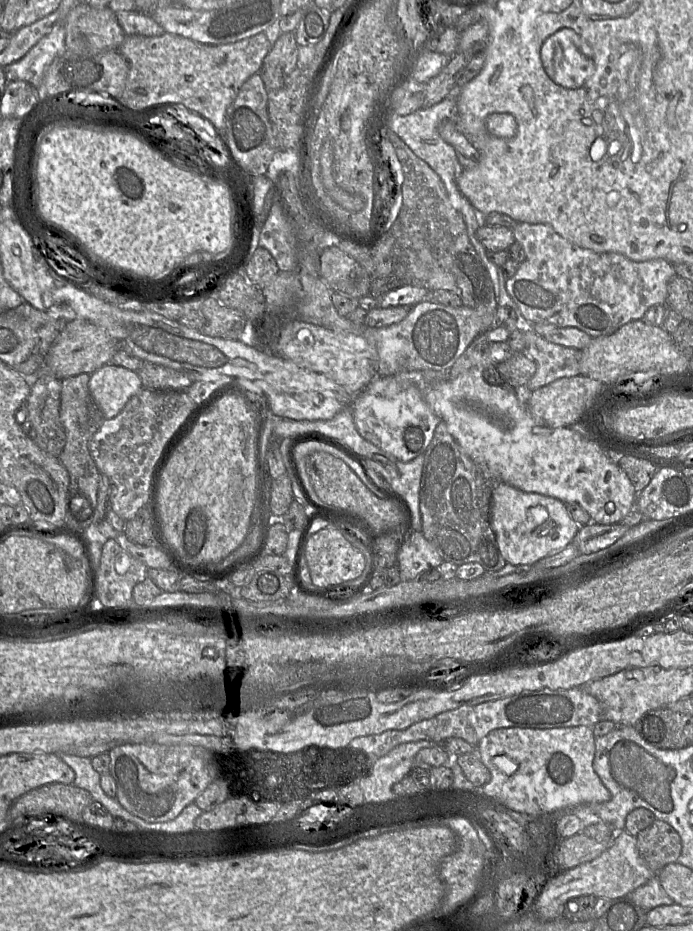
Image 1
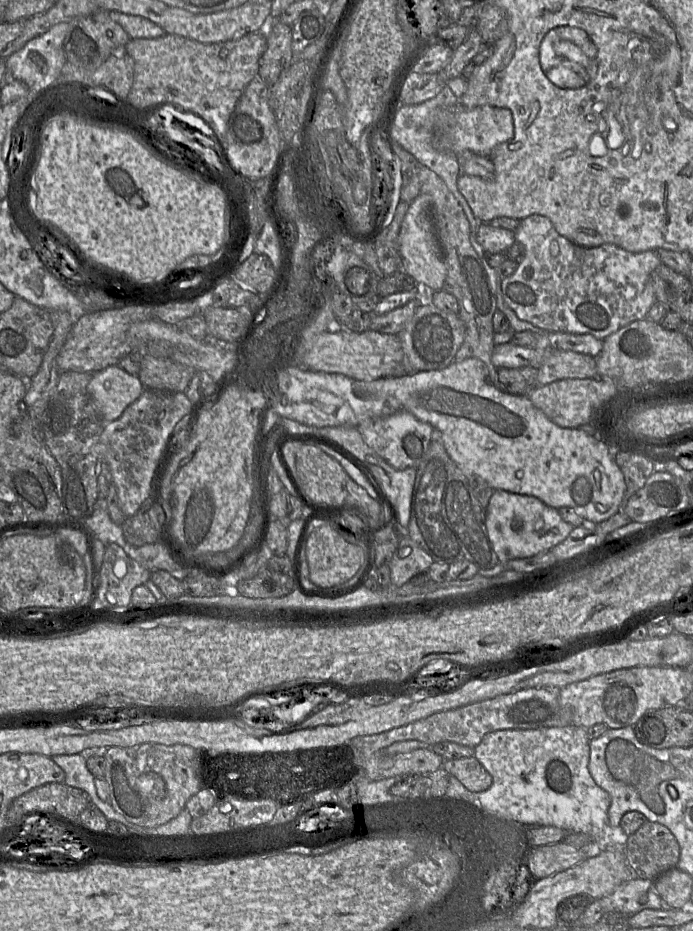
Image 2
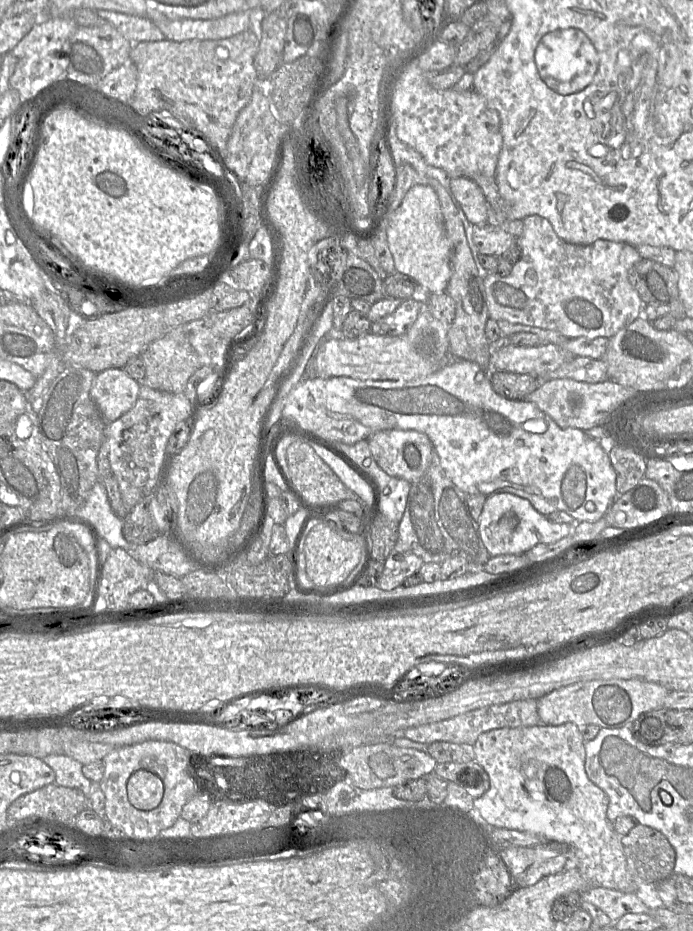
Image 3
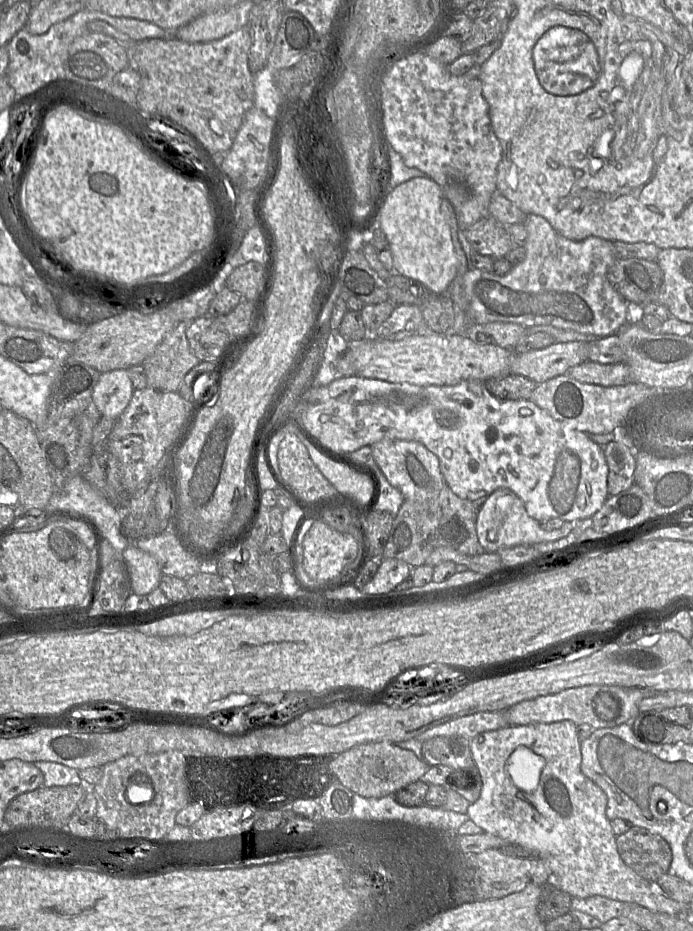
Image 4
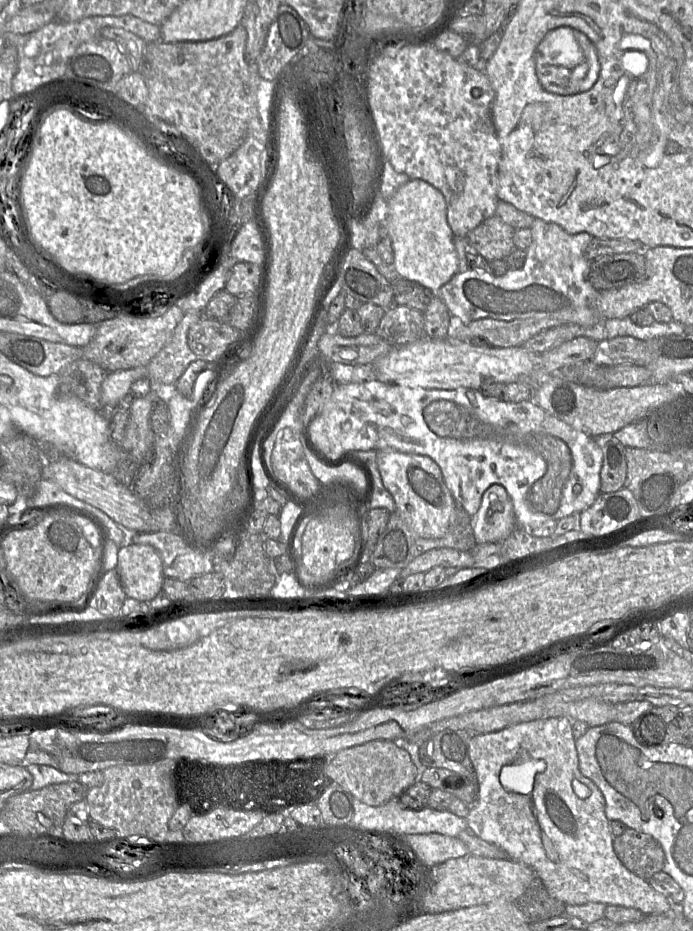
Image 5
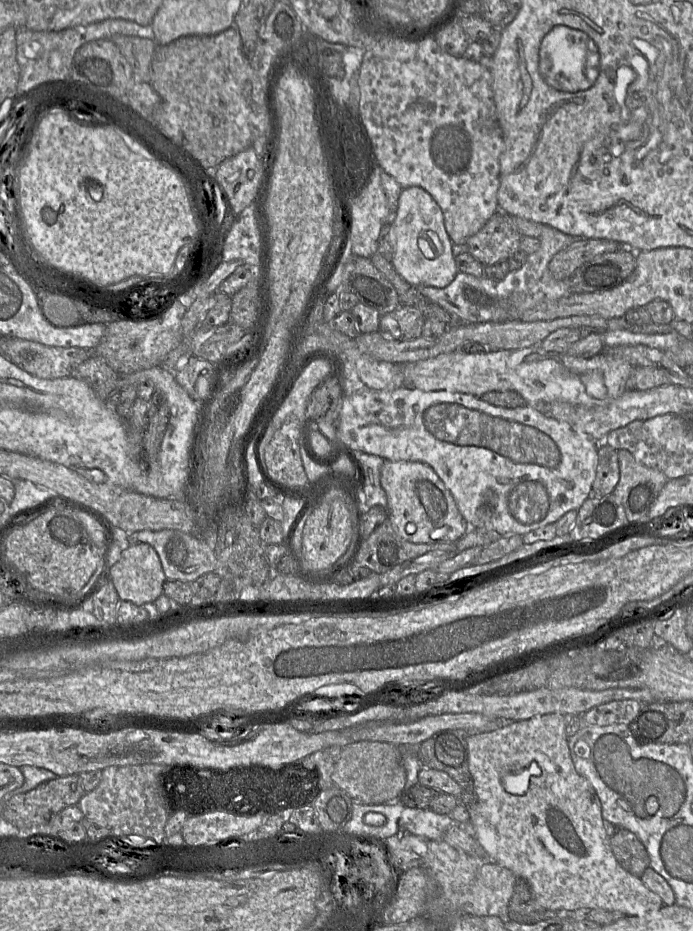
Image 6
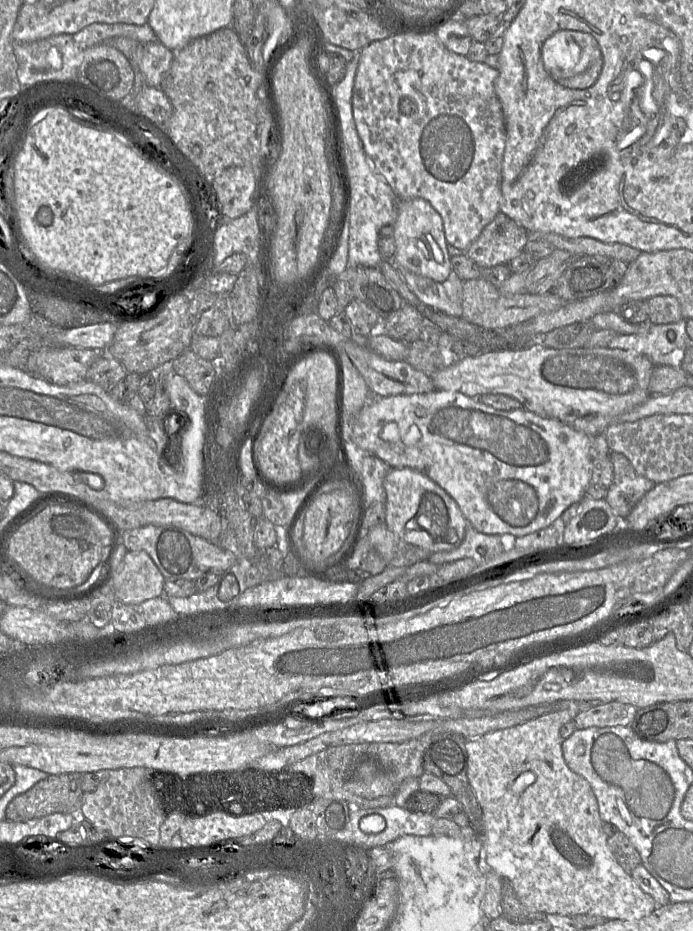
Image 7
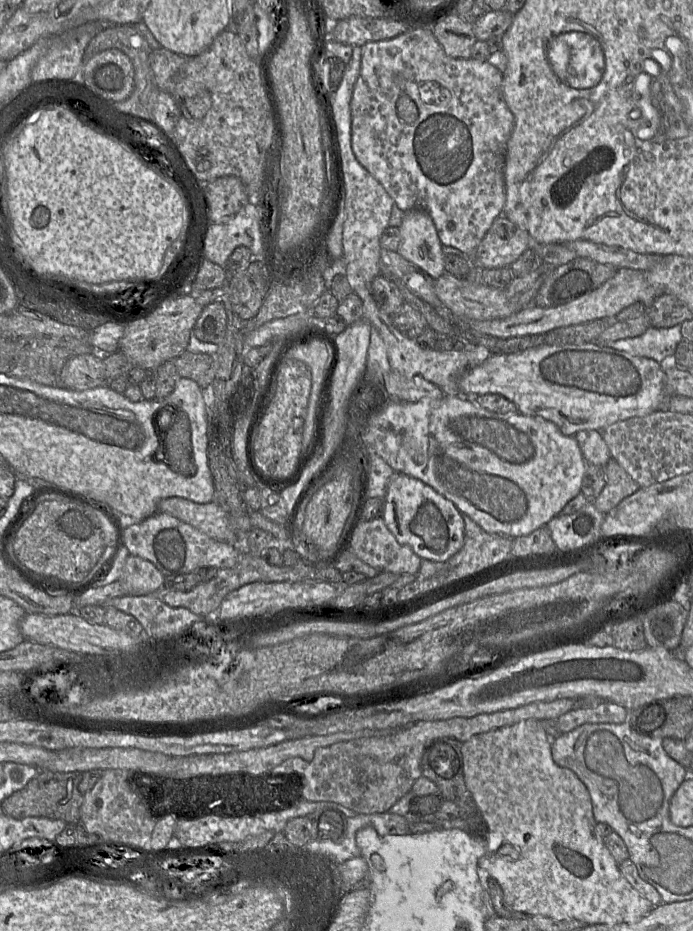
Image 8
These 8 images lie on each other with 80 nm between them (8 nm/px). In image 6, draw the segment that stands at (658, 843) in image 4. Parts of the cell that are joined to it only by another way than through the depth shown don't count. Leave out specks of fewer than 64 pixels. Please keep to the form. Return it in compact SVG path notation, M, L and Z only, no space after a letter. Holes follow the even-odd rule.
M621 828L609 838L609 842L619 865L631 875L641 877L649 867L650 859L639 838L631 831Z

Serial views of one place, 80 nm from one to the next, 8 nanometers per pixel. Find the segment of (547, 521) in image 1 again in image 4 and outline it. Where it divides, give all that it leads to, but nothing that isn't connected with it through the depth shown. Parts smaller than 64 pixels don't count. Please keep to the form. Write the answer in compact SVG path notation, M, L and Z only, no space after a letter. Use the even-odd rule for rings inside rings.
M499 488L493 491L479 507L476 532L479 543L485 552L497 552L505 547L558 540L567 536L578 523L580 521L564 521L559 529L543 530L540 522L528 515L520 497L510 489Z

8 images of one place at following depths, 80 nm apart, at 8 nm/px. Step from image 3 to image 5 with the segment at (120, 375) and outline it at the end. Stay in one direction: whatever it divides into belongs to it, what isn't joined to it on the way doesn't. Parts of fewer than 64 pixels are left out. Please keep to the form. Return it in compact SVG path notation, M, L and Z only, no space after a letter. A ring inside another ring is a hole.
M146 366L109 372L101 385L102 407L104 405L117 406L124 397L130 394L132 383L141 377L149 377Z

